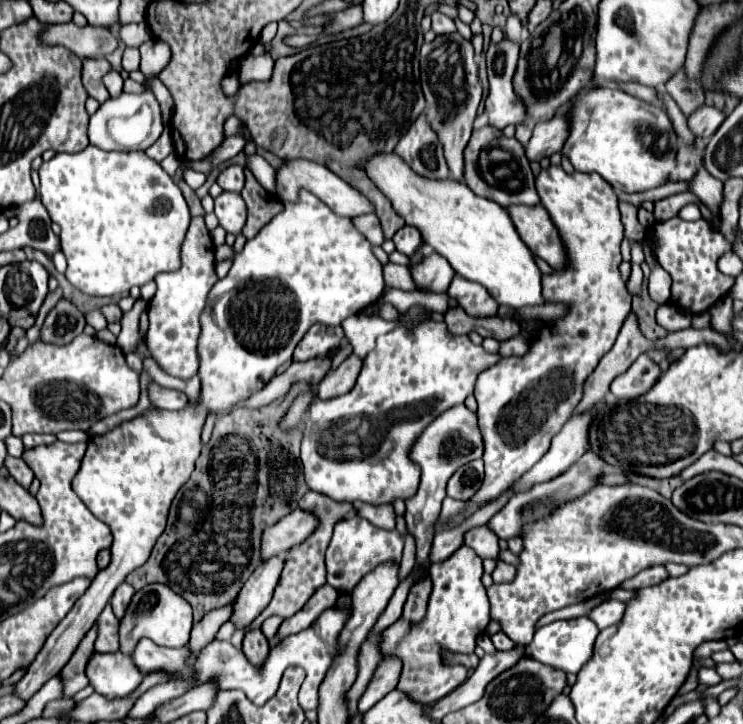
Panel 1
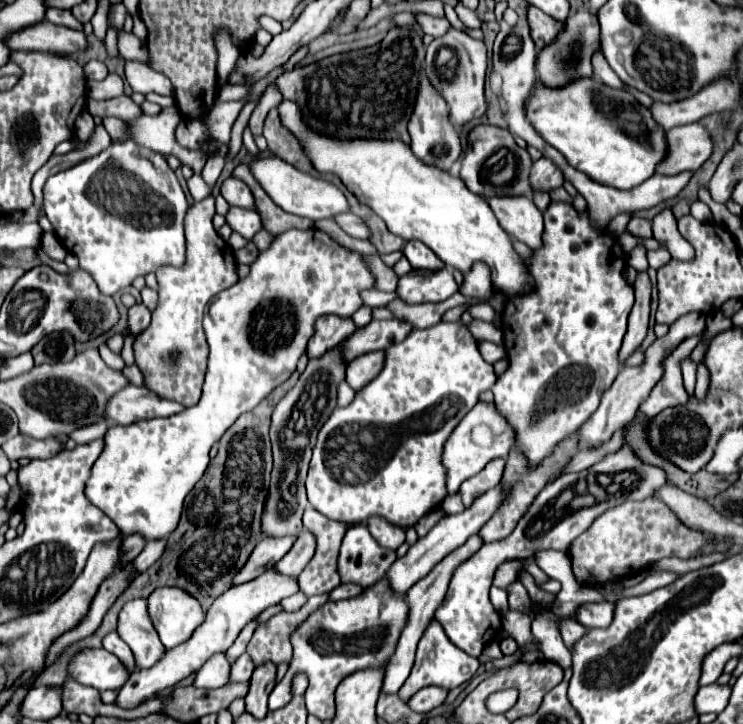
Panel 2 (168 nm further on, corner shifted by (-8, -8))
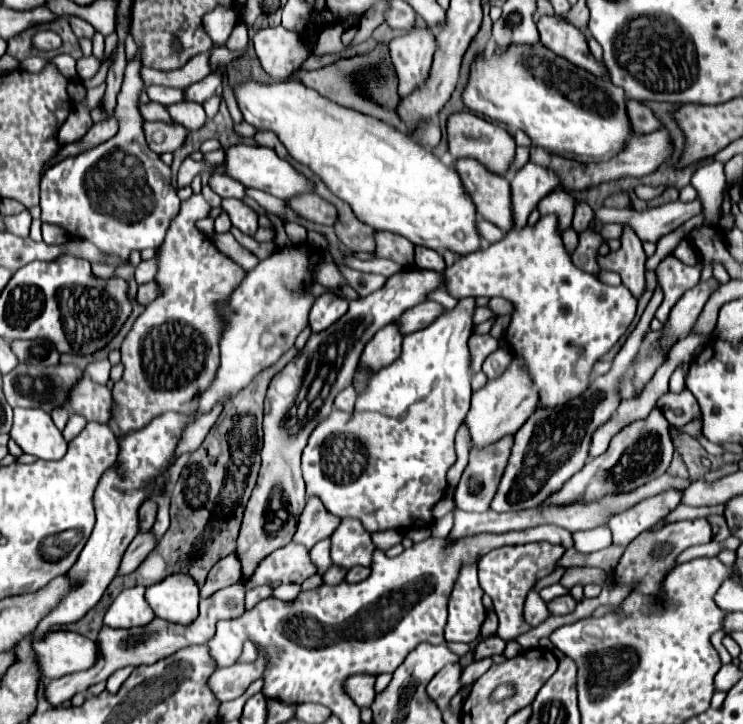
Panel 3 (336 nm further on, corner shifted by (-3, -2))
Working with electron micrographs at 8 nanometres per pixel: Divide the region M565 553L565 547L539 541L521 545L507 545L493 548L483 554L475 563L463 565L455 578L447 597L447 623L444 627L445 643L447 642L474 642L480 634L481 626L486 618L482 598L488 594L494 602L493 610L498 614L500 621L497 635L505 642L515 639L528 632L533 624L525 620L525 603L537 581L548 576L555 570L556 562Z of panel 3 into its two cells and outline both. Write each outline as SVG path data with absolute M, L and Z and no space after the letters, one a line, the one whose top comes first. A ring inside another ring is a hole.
M539 541L493 548L476 561L480 587L492 598L493 610L498 614L500 621L497 635L505 642L528 632L533 626L525 620L526 597L537 581L555 570L556 562L564 553L565 547Z
M477 563L463 565L447 597L445 643L474 642L486 618L482 598L485 592L479 584Z

